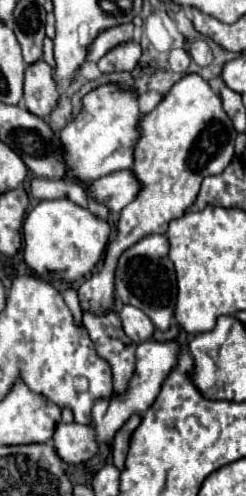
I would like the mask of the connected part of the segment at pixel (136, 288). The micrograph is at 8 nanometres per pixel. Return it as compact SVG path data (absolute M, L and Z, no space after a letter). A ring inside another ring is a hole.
M148 235L140 239L136 245L132 245L128 251L122 253L118 267L116 267L116 295L124 305L134 305L140 311L144 311L150 321L156 325L156 329L166 331L170 327L170 313L174 317L174 307L176 307L176 273L172 261L166 261L168 257L168 241L164 235Z

